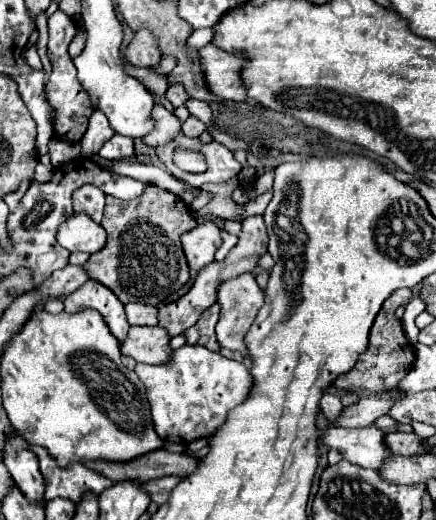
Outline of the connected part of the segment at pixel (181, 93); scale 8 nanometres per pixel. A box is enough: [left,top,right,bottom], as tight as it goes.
[165,85,187,107]

